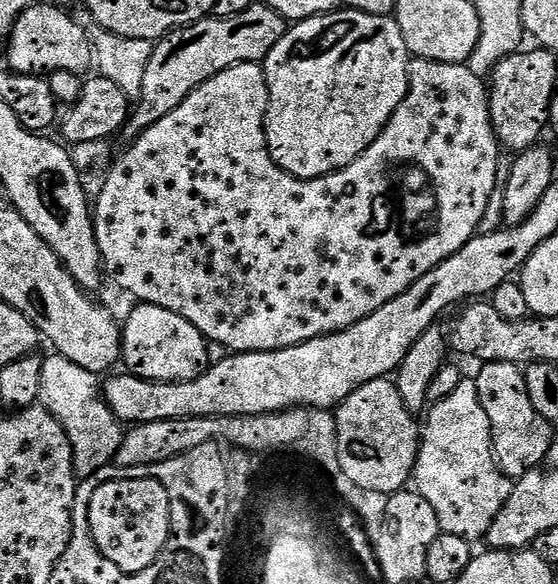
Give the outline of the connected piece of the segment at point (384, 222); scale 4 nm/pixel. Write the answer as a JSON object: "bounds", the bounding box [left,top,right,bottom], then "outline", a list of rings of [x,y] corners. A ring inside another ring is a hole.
{"bounds":[94,58,501,353],"outline":[[[412,58],[409,65],[409,73],[411,74],[411,80],[407,86],[405,101],[401,101],[401,105],[395,110],[393,117],[385,125],[383,132],[377,137],[377,141],[373,141],[373,145],[369,145],[369,149],[365,149],[365,153],[361,153],[361,157],[357,157],[357,161],[353,161],[348,167],[343,167],[340,171],[335,172],[334,175],[322,175],[320,179],[298,179],[282,171],[273,161],[273,157],[267,148],[267,128],[265,126],[267,121],[267,78],[260,64],[242,63],[241,65],[233,65],[221,73],[217,73],[209,81],[205,81],[196,91],[189,93],[189,97],[185,97],[185,101],[181,101],[181,105],[177,105],[177,109],[173,109],[173,113],[161,117],[161,121],[157,121],[157,125],[145,129],[145,133],[141,133],[133,140],[130,146],[128,146],[131,148],[112,165],[111,172],[108,173],[107,180],[104,181],[103,188],[99,191],[99,200],[94,200],[95,240],[103,258],[102,270],[109,276],[110,282],[112,279],[121,290],[128,291],[135,298],[135,301],[139,303],[152,303],[161,309],[169,309],[173,313],[185,317],[185,321],[192,323],[212,344],[220,343],[221,346],[228,347],[226,350],[231,353],[280,351],[286,347],[301,345],[305,341],[316,339],[322,335],[332,335],[334,331],[344,331],[353,325],[357,325],[357,321],[377,313],[377,309],[381,309],[381,305],[385,305],[389,301],[393,301],[393,297],[405,293],[405,289],[409,289],[421,277],[425,277],[425,273],[429,273],[429,269],[441,265],[441,261],[445,261],[450,255],[457,253],[457,249],[464,247],[477,234],[479,222],[481,217],[485,217],[485,209],[489,205],[491,194],[497,190],[497,184],[501,179],[501,171],[499,175],[501,148],[499,139],[495,135],[495,130],[491,124],[491,100],[489,98],[488,84],[477,73],[473,73],[470,66],[462,63],[442,63],[432,59]]]}

